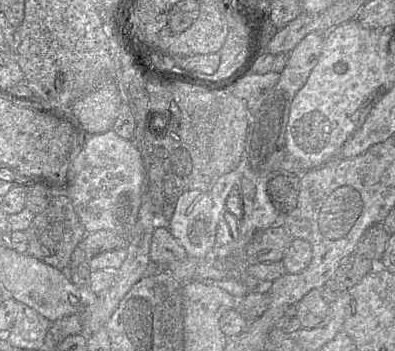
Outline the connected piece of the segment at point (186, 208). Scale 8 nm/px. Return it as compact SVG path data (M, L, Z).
M189 190L177 200L176 209L169 220L169 229L184 247L188 257L204 259L214 247L217 225L212 216L212 207L209 191Z

